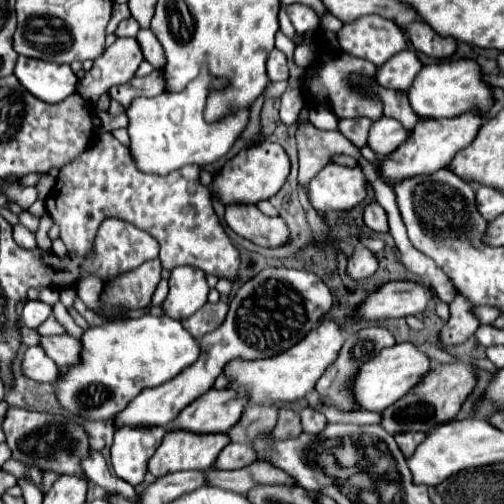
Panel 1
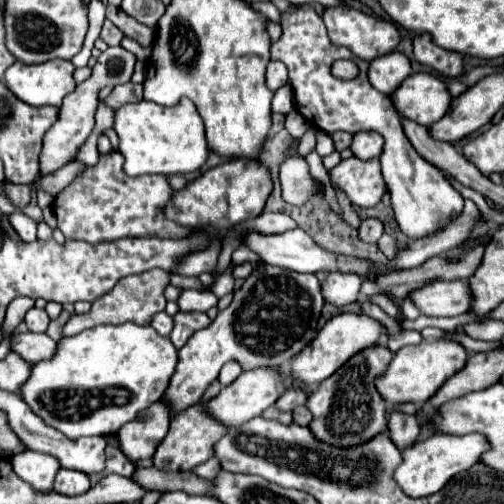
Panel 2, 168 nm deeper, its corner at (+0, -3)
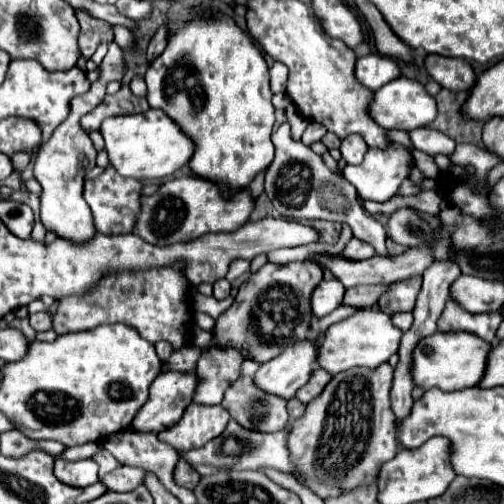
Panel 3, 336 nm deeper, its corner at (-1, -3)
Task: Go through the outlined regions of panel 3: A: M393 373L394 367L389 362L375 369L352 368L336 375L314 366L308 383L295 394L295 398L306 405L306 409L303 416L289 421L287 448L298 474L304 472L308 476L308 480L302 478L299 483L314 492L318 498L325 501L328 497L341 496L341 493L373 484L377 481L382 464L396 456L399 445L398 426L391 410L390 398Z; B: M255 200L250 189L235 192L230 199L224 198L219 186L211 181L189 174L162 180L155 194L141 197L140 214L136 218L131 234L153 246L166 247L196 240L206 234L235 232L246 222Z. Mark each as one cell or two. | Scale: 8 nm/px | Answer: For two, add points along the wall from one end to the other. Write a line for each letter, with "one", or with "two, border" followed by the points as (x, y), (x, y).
A: two, border (333, 375), (323, 390), (306, 405)
B: one

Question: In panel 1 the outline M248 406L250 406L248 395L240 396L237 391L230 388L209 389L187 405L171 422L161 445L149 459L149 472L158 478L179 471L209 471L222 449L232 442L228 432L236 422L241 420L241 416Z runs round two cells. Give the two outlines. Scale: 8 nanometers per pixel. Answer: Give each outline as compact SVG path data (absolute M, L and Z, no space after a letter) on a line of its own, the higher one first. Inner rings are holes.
M212 388L187 405L170 428L192 433L228 433L248 406L248 395L240 396L230 388Z
M168 428L161 445L149 459L148 470L156 478L179 471L209 471L222 449L231 442L228 433L192 433L186 432L184 429Z

